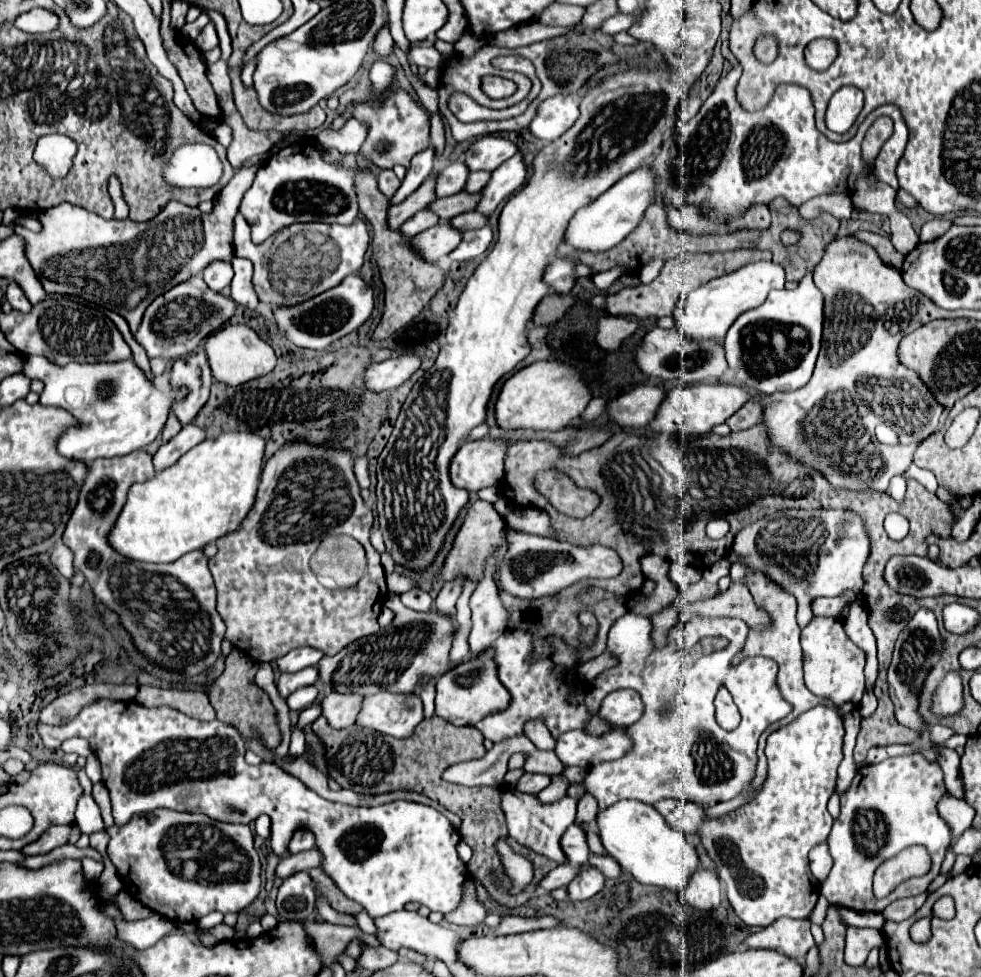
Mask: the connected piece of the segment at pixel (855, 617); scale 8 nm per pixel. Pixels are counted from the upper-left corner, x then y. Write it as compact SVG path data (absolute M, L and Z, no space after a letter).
M852 602L848 616L844 618L844 630L848 638L864 650L866 654L866 690L870 692L876 676L878 676L878 662L876 662L876 638L868 626L868 616L862 602Z

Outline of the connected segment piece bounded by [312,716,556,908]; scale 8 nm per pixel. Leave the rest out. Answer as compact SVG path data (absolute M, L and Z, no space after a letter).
M320 716L314 724L312 724L314 734L322 740L322 744L326 746L326 764L328 764L328 776L334 778L342 788L354 790L358 794L384 794L384 792L396 792L396 790L412 790L412 792L420 792L426 794L430 800L438 802L440 806L444 806L446 810L454 812L460 816L462 810L462 840L472 848L474 856L470 858L470 862L466 864L470 870L470 876L476 878L488 892L488 896L508 908L514 906L522 906L528 902L528 898L532 896L532 892L536 890L536 886L526 886L524 892L520 892L518 896L496 896L496 888L494 884L490 884L490 868L496 868L502 884L506 890L512 888L512 882L508 880L508 876L502 870L502 862L498 858L496 842L498 838L506 838L506 842L510 844L510 848L522 856L526 856L532 866L534 866L534 880L542 880L544 874L548 874L552 868L556 868L554 862L550 862L546 856L540 856L524 846L520 846L518 842L514 842L508 836L508 828L506 828L506 820L500 808L500 786L458 786L458 784L450 784L446 780L442 780L442 772L458 762L464 760L474 760L474 758L484 758L486 748L480 742L480 730L470 728L470 726L452 726L446 720L434 716L430 720L422 720L422 724L418 724L418 730L414 730L414 734L406 740L398 740L394 736L384 736L378 734L374 730L368 728L356 728L350 726L346 730L334 730L326 724L326 720Z

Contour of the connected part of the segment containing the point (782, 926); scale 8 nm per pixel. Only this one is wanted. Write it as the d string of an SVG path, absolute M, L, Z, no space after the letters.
M780 918L774 924L762 928L760 932L750 934L744 940L746 948L766 948L786 954L788 958L802 960L806 952L816 946L810 934L810 920L790 920Z

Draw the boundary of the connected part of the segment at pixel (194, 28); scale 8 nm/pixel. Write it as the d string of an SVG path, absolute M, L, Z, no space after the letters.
M201 13L194 22L186 23L181 31L184 36L194 41L201 32L202 28L204 28L208 22L210 22L210 19L207 14Z

